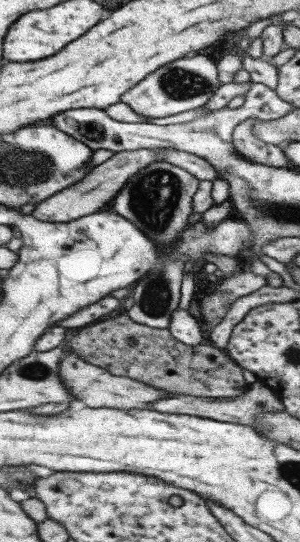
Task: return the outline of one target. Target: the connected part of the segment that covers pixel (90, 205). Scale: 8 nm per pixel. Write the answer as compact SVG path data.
M154 150L115 153L105 163L94 167L89 174L85 174L85 178L39 202L32 211L33 217L45 223L69 223L73 220L85 219L86 215L99 212L107 201L114 199L133 174L155 161L159 161L159 157Z

